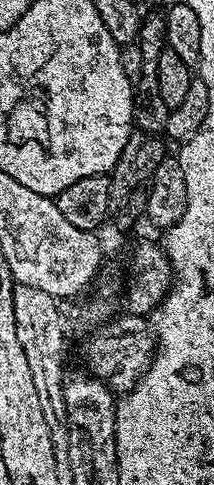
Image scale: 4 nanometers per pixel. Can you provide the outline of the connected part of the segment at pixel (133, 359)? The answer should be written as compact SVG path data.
M129 315L115 316L107 320L82 345L82 357L86 360L85 368L115 394L125 395L131 387L141 379L144 371L150 366L154 357L156 338L151 322L146 317L132 317Z

